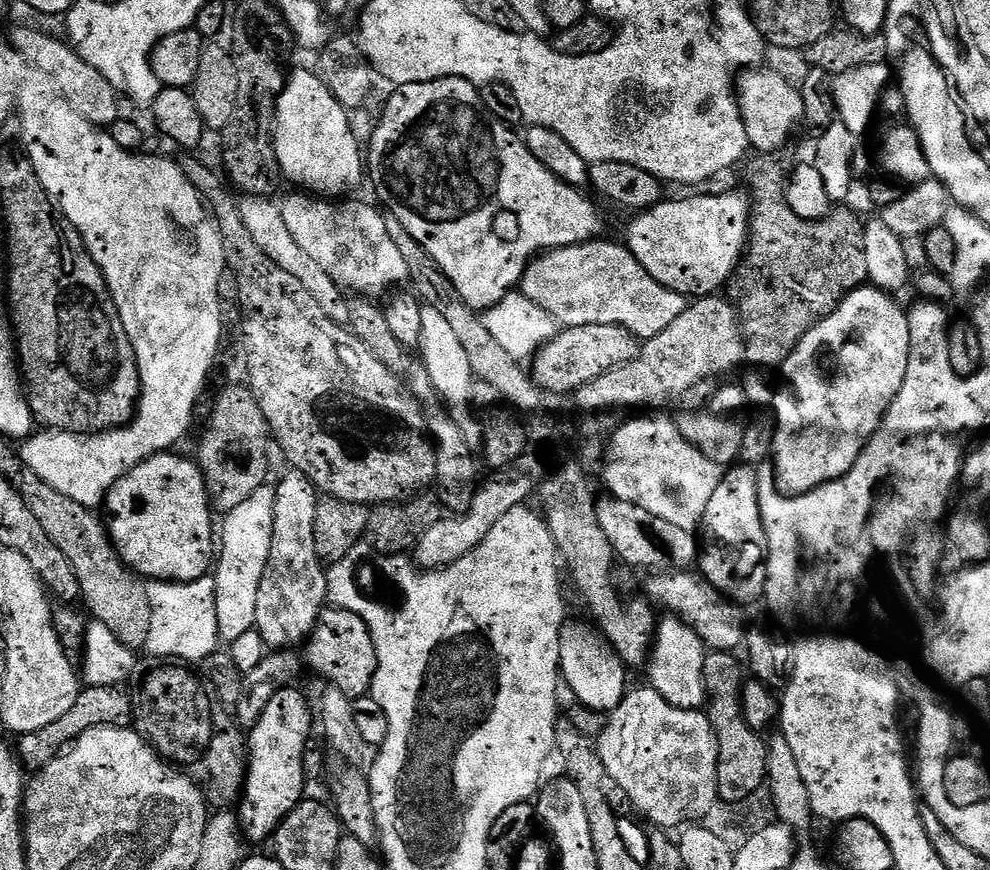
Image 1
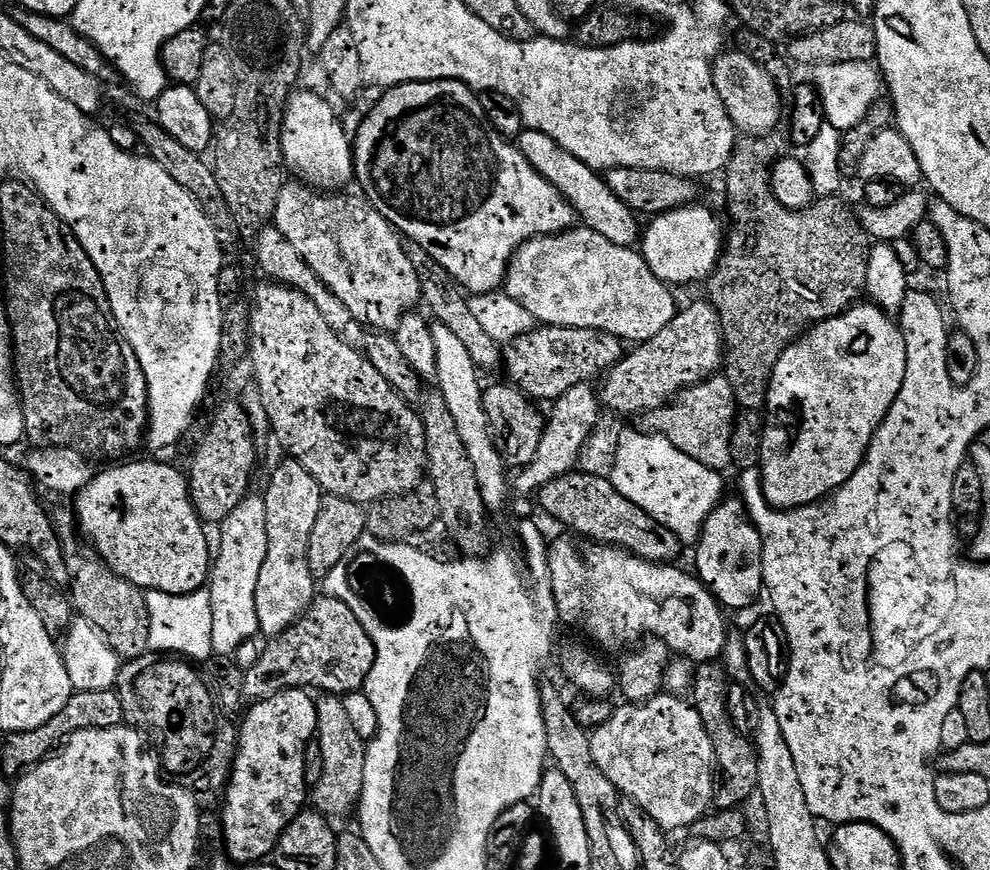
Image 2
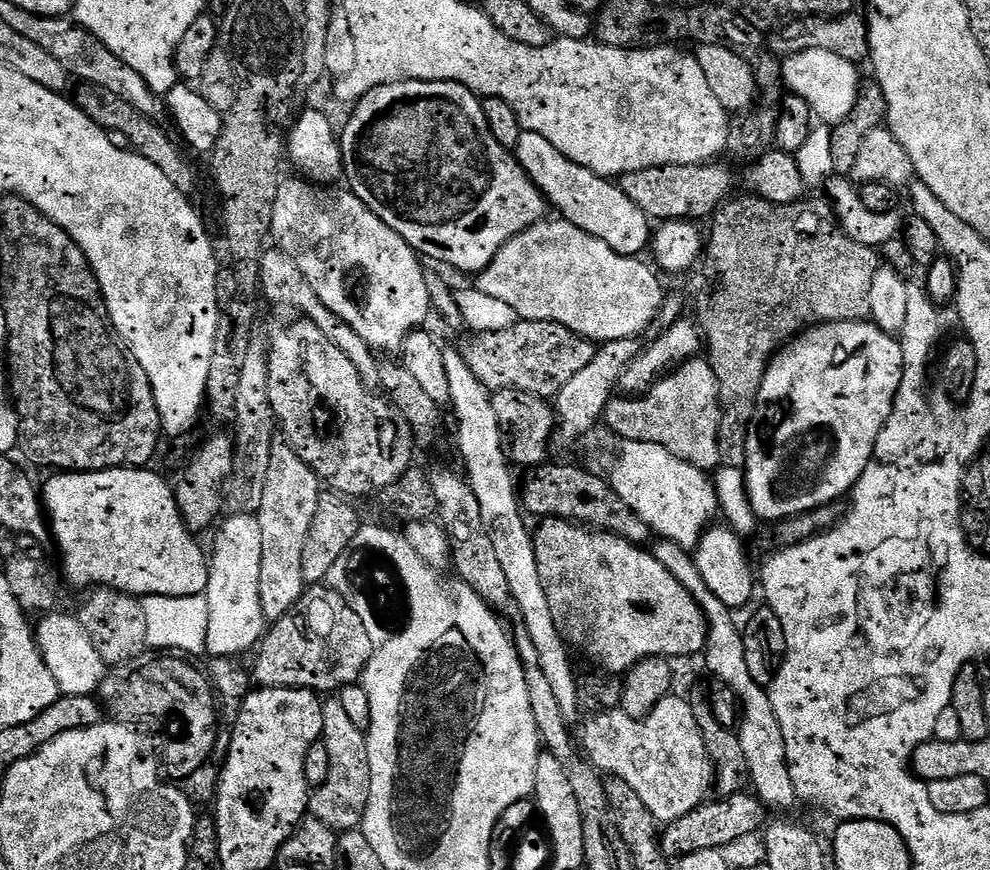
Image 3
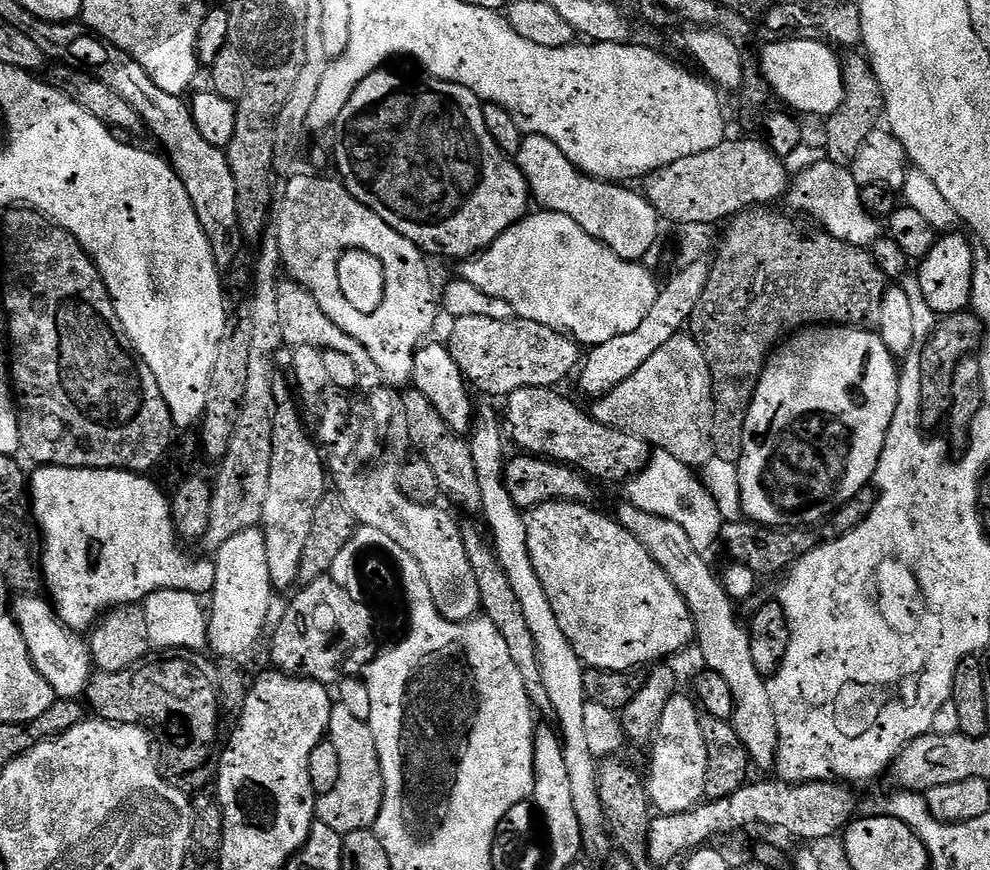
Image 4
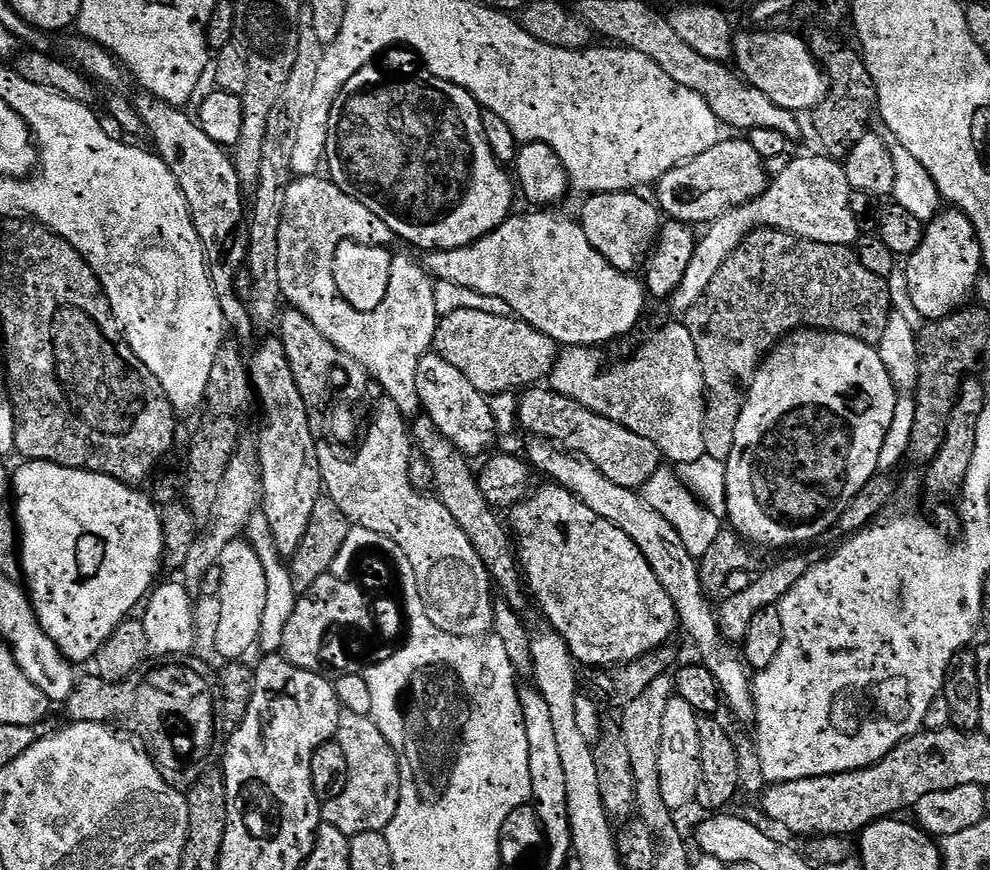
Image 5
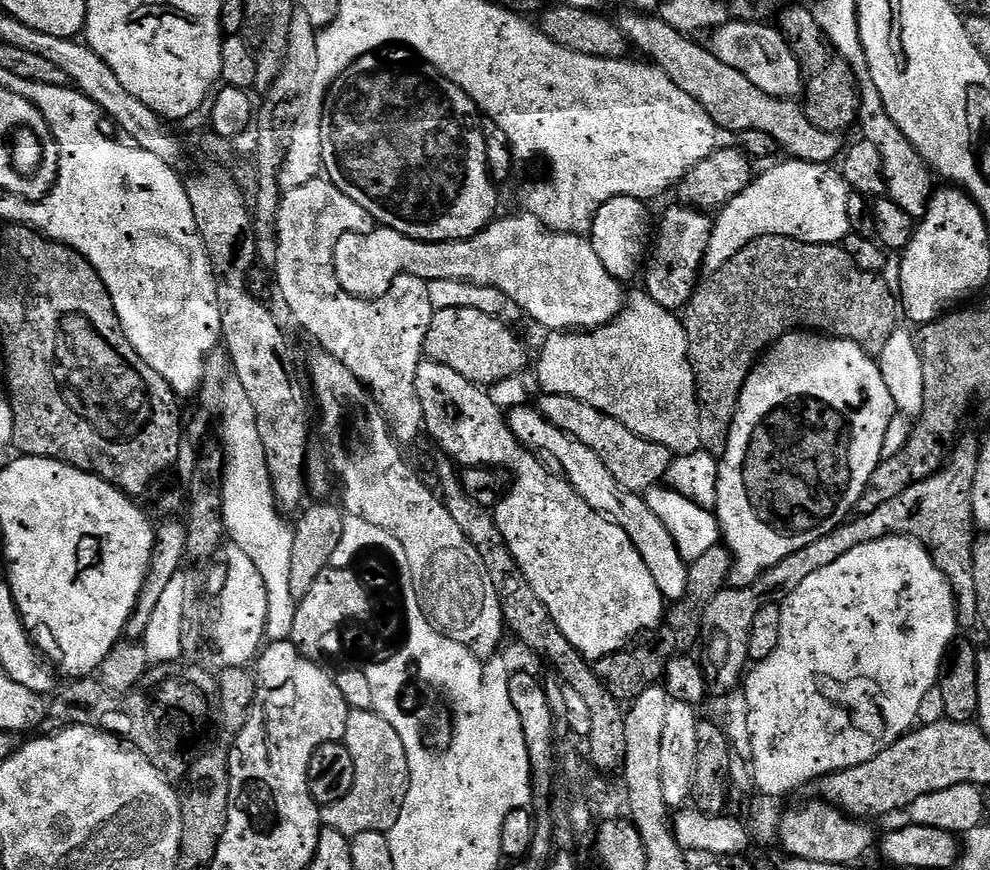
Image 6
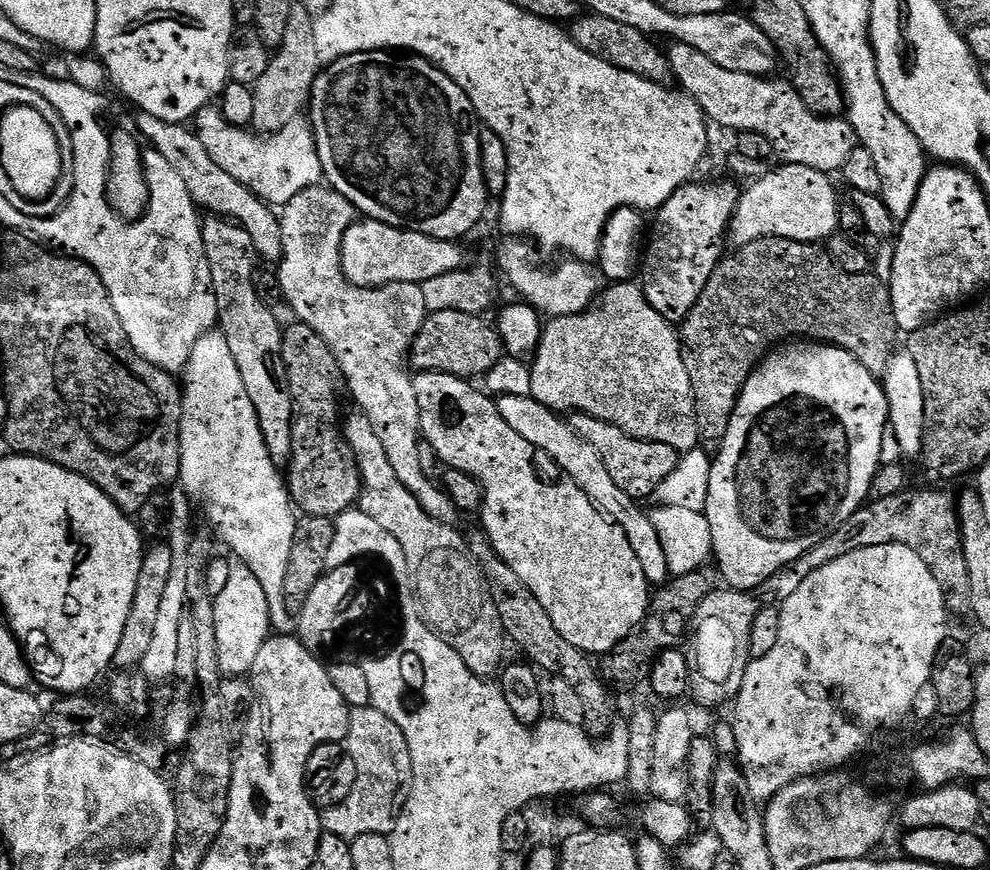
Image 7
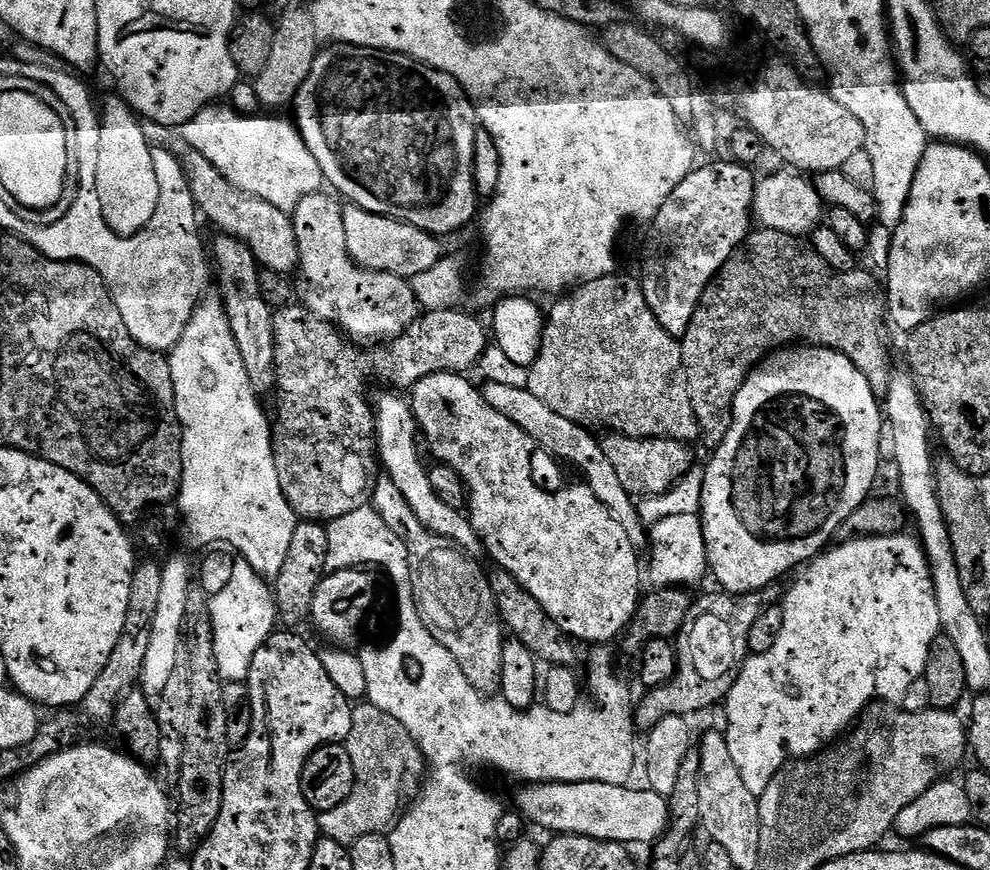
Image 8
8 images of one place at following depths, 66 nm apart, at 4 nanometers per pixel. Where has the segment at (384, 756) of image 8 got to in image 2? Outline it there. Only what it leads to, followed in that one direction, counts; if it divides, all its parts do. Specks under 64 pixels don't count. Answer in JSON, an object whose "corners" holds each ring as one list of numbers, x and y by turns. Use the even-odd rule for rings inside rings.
{"corners":[[324,694,316,700,315,739,321,746,322,778,311,789,310,804,315,811,329,818,348,816,357,811,360,796,364,793,366,770,366,742,358,738,350,717,346,714,343,699,336,694]]}

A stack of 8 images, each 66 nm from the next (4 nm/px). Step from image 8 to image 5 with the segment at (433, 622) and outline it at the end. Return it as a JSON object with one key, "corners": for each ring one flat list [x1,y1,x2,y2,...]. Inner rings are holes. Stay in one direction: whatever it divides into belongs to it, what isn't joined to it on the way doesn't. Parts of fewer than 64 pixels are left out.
{"corners":[[296,309,281,313,279,328,278,338,283,342,291,373,306,405,327,496,346,514,349,525,386,534,410,558,415,592,422,598,424,613,438,630,462,638,489,635,494,585,482,558,478,558,478,550,474,550,462,526,454,522,450,510,435,495,420,492,410,482,408,464,414,445,409,421,389,396,377,394,362,380,344,387,338,397,332,398,331,378,342,354]]}

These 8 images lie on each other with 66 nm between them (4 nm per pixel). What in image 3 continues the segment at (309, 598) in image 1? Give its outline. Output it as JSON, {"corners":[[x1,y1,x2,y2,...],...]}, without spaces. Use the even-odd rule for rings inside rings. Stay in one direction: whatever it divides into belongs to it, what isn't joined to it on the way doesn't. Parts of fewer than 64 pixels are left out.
{"corners":[[276,442,270,454,265,494,258,513,262,526,262,578,260,597,265,621,281,620,304,597,302,550,306,550,306,534,314,523,314,514,322,491,322,481,311,466,287,442]]}

